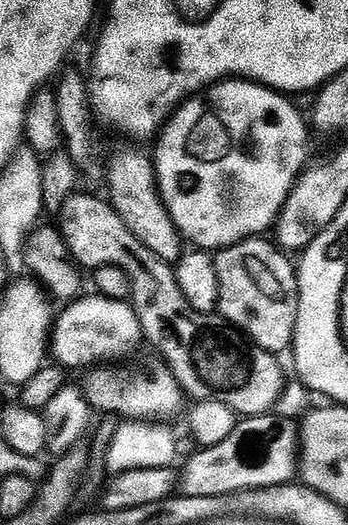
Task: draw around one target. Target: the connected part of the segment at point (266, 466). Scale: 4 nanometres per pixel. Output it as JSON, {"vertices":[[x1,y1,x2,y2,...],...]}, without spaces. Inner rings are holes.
{"vertices":[[262,415,259,417,246,417,238,420,235,431,231,431,231,435,227,435,227,439,223,439,223,443,215,443,208,447,201,447,196,450,198,453,190,459,185,465,184,473,180,476,179,483,183,488,184,496,187,497,227,497,231,493,244,493,250,489,266,489,267,487,275,487,276,485,288,485,298,476,299,473,299,429,292,420,285,420,278,415]]}

